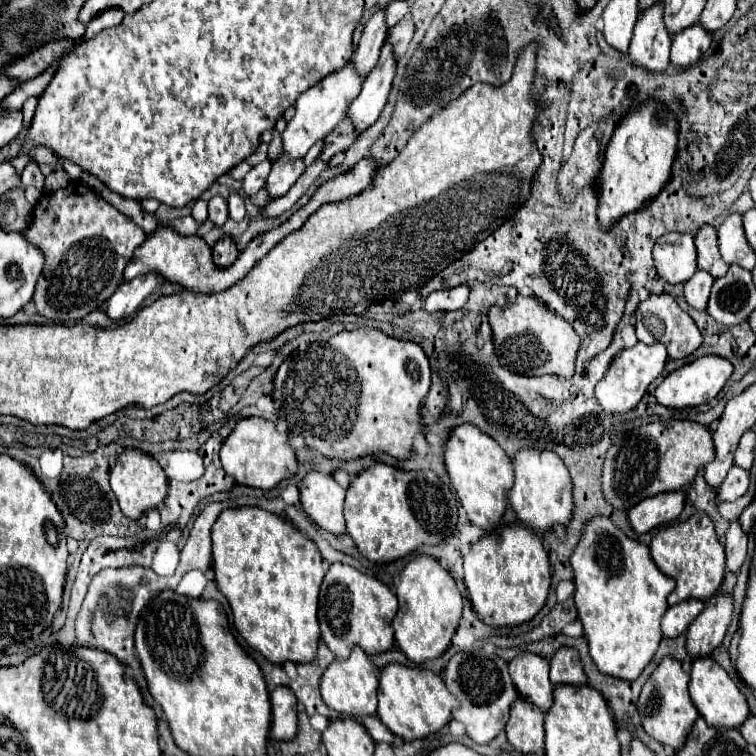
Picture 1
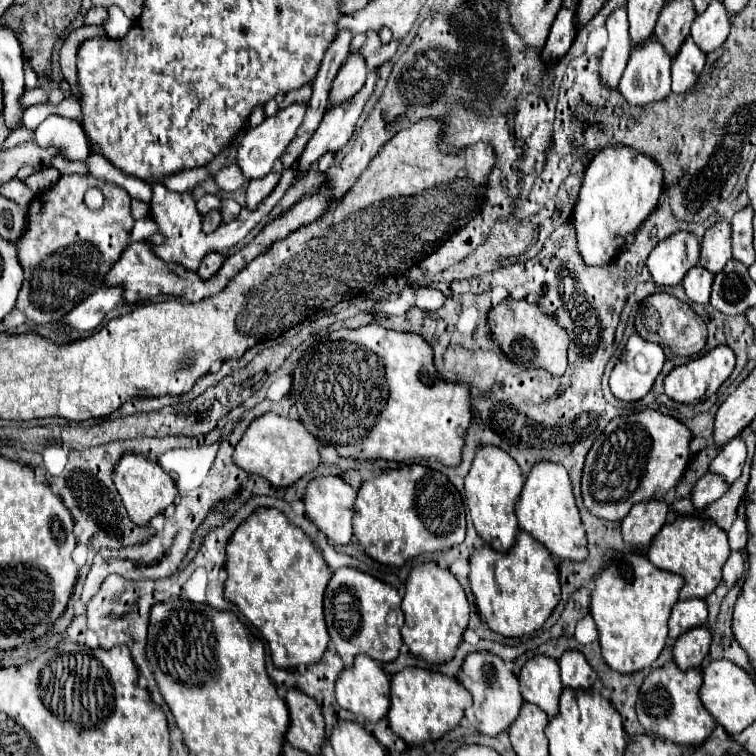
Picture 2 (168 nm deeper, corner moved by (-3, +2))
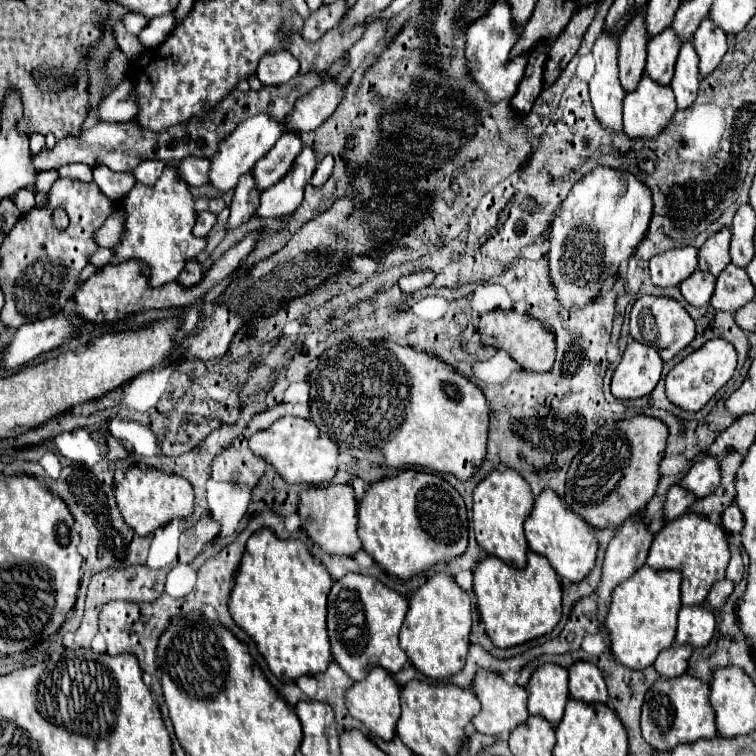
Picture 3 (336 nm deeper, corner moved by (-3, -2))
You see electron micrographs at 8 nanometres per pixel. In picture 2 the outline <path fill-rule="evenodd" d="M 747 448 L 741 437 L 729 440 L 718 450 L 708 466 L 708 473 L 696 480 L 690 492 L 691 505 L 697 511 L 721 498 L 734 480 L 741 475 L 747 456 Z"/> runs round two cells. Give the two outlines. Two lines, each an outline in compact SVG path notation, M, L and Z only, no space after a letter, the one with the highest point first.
M741 437L729 440L710 462L708 473L720 476L724 483L733 484L742 473L747 456L746 450L746 443Z
M706 473L696 480L692 492L690 492L691 505L697 511L703 511L705 506L721 498L731 484L724 483L720 476Z

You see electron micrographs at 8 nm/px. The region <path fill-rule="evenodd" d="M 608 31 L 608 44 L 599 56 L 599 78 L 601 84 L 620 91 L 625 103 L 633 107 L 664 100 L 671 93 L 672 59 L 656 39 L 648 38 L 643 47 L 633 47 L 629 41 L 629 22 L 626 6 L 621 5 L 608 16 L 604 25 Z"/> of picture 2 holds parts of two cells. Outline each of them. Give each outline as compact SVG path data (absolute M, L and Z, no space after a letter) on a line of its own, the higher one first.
M626 6L614 9L604 26L608 31L608 44L599 56L599 78L605 87L617 89L633 47L629 41Z
M648 38L643 47L632 47L626 69L622 73L617 90L625 103L633 107L646 106L646 104L664 100L671 93L671 64L672 59L656 39Z

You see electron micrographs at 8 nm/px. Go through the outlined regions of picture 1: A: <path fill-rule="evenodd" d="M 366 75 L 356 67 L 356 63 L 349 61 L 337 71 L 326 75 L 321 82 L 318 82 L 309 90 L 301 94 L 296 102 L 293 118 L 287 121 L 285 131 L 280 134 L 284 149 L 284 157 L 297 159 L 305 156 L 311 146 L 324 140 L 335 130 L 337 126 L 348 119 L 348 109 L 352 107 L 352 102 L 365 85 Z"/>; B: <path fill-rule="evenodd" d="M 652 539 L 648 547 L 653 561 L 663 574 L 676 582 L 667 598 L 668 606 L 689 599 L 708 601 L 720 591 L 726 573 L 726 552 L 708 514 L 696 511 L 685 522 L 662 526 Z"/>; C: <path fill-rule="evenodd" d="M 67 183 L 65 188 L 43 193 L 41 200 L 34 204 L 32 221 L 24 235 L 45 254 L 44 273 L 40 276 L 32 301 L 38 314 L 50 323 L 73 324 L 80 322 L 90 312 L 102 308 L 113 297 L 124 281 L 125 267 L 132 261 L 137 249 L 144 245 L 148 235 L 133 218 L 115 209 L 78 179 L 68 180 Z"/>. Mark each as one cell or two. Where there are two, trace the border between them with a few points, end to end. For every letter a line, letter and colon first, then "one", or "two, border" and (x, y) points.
A: one
B: one
C: one

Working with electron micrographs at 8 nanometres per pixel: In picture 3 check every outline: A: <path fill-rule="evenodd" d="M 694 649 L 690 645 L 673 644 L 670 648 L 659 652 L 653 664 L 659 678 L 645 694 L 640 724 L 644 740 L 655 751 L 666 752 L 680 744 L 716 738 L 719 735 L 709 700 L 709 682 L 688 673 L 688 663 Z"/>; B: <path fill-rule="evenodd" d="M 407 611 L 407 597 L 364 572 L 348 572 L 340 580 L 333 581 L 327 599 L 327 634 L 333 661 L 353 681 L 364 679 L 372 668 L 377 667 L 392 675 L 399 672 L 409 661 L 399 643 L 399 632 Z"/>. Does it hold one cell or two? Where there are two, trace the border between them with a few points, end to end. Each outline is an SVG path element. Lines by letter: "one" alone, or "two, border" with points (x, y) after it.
A: two, border (687, 672), (676, 677), (659, 677)
B: one

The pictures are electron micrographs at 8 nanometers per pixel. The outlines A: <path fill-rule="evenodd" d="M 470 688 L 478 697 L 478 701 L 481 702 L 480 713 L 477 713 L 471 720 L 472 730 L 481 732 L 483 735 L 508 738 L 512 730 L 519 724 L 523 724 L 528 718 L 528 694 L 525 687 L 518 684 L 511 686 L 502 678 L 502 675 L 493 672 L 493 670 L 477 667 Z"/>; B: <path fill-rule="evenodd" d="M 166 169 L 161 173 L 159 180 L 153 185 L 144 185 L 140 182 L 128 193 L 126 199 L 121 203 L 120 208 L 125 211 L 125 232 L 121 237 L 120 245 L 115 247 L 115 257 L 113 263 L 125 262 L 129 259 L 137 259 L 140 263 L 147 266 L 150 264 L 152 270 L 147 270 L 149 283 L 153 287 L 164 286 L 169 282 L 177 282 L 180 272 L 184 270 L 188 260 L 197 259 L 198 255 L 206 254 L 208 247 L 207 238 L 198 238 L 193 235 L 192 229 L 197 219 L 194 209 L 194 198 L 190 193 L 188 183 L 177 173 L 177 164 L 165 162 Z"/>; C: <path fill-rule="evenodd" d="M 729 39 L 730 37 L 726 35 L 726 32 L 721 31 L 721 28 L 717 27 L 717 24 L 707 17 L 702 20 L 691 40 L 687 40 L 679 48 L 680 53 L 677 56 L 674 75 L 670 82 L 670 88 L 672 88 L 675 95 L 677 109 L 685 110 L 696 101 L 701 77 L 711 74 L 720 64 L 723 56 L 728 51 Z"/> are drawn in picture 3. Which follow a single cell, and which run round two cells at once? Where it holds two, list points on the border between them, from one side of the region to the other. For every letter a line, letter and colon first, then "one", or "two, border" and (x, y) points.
A: one
B: one
C: two, border (691, 40), (692, 47), (697, 55), (698, 70), (701, 76)

